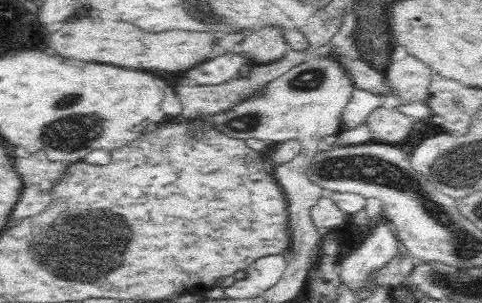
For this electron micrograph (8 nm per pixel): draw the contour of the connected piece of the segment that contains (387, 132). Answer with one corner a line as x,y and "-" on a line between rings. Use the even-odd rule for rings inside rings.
380,106
369,113
367,121
374,136
373,141
391,144
405,139
413,128
415,119
401,113
397,108
385,109

